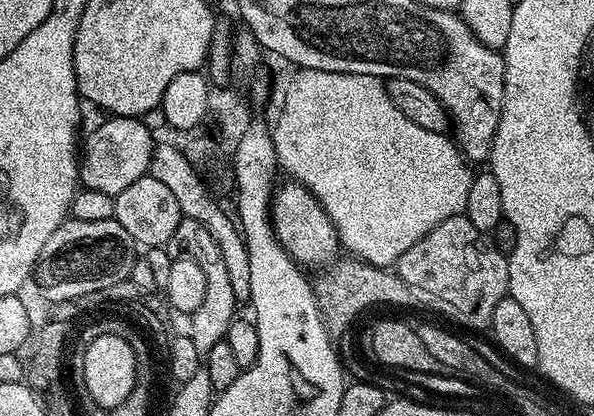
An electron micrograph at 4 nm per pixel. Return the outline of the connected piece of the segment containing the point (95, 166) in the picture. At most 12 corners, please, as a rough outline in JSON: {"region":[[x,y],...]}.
{"region":[[109,116],[84,137],[78,179],[114,197],[149,171],[138,117]]}

